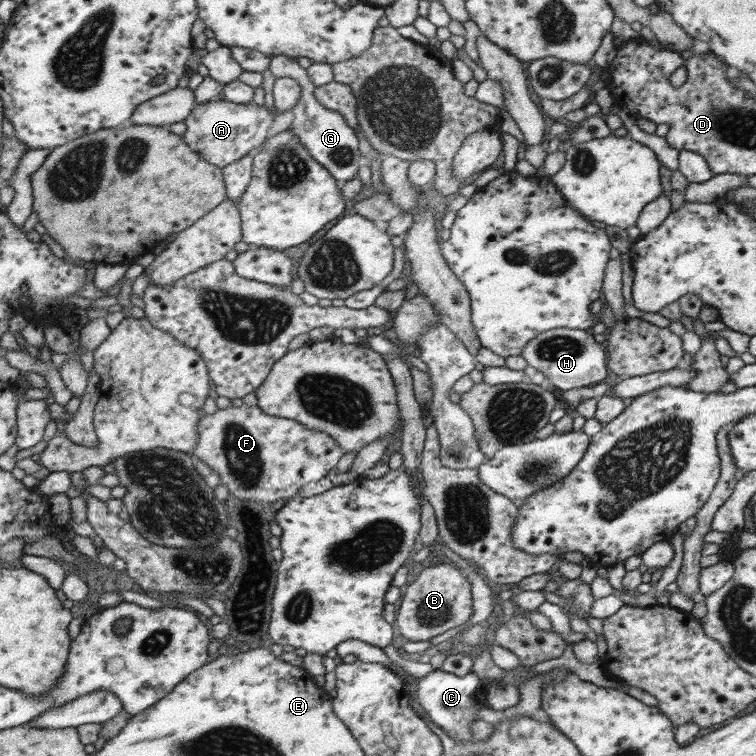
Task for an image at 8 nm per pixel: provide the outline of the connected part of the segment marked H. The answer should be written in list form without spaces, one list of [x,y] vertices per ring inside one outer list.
[[[553,329],[540,334],[532,340],[522,355],[531,367],[541,372],[553,384],[554,388],[562,391],[589,388],[589,384],[601,383],[607,376],[605,368],[605,352],[601,344],[597,344],[585,330]]]

